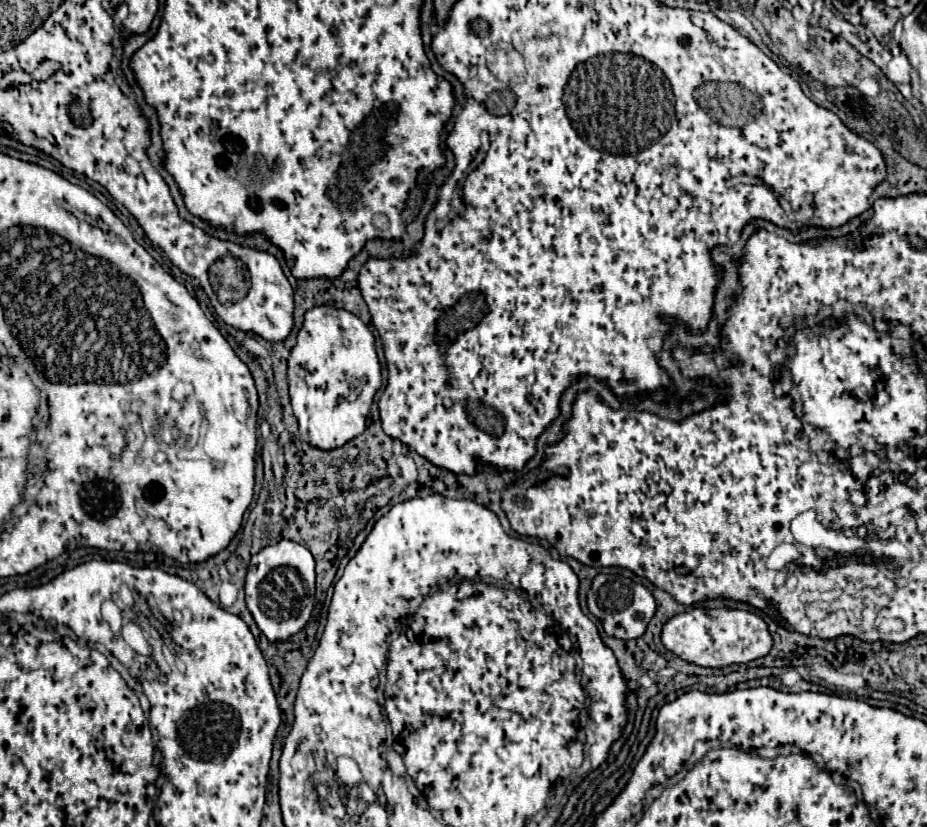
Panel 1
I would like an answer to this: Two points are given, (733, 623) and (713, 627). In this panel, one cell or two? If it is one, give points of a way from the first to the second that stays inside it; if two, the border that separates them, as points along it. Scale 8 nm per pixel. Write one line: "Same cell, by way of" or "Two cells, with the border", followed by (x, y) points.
Same cell, by way of (723, 623)

